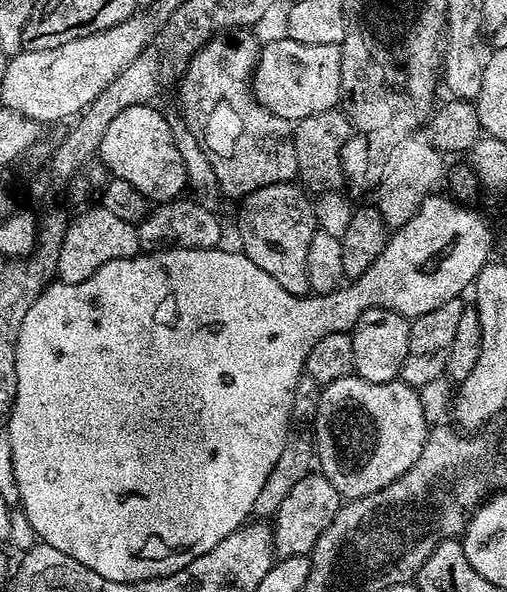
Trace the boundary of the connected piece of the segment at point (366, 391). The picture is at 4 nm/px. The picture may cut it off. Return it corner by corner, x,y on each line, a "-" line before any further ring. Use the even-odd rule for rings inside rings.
358,376
333,380
323,386
313,419
317,466
344,499
364,498
384,490
421,456
429,423
419,390
402,380
370,382

